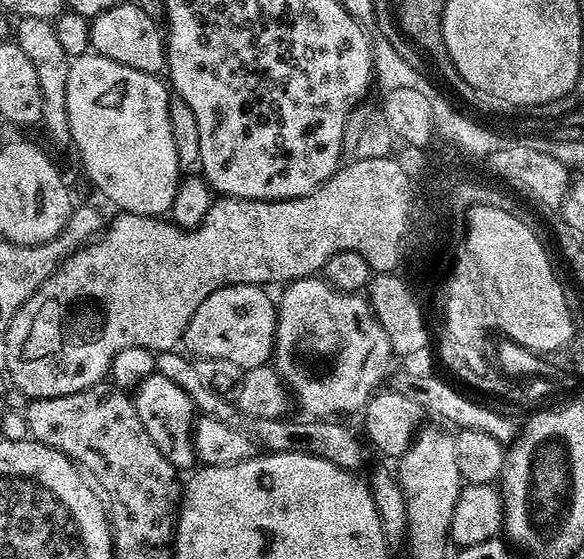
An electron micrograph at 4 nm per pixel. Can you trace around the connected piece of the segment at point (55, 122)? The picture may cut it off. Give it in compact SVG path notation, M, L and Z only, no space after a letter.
M23 18L18 23L16 44L19 45L24 55L28 56L34 64L36 75L40 79L40 99L42 100L42 123L41 128L58 145L71 144L70 124L68 123L68 75L72 57L69 57L67 46L62 44L62 38L56 32L50 21Z

